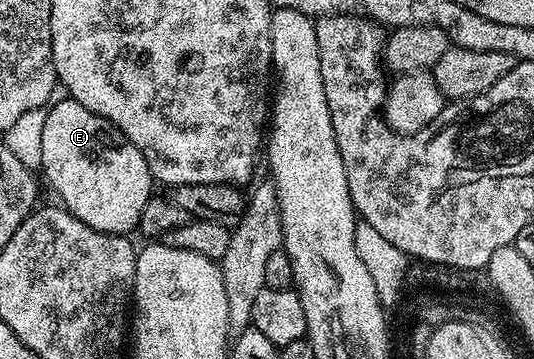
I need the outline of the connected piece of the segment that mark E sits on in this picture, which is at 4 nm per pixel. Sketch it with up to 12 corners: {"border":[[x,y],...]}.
{"border":[[66,96],[45,110],[40,169],[108,234],[154,197],[121,130]]}

